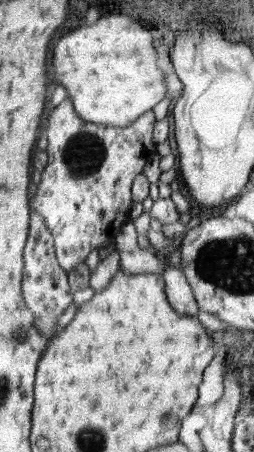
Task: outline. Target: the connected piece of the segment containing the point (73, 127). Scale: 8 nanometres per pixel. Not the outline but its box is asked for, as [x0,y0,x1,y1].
[33,100,156,273]

